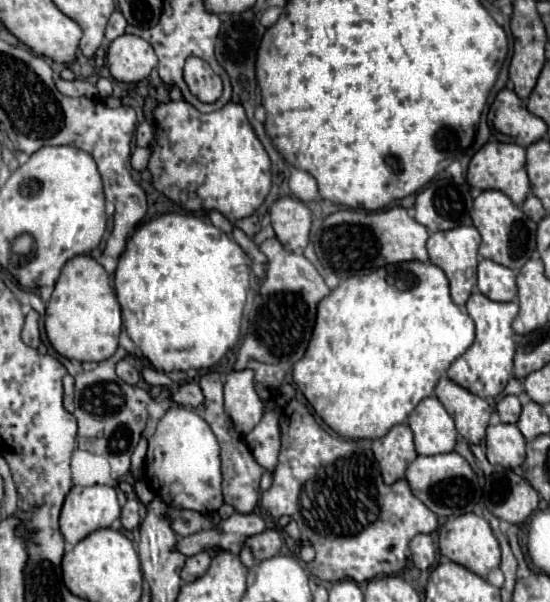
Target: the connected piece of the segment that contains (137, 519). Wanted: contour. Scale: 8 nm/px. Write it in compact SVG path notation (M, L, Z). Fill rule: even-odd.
M129 499L121 511L121 523L127 531L137 531L141 525L141 505L137 499Z

